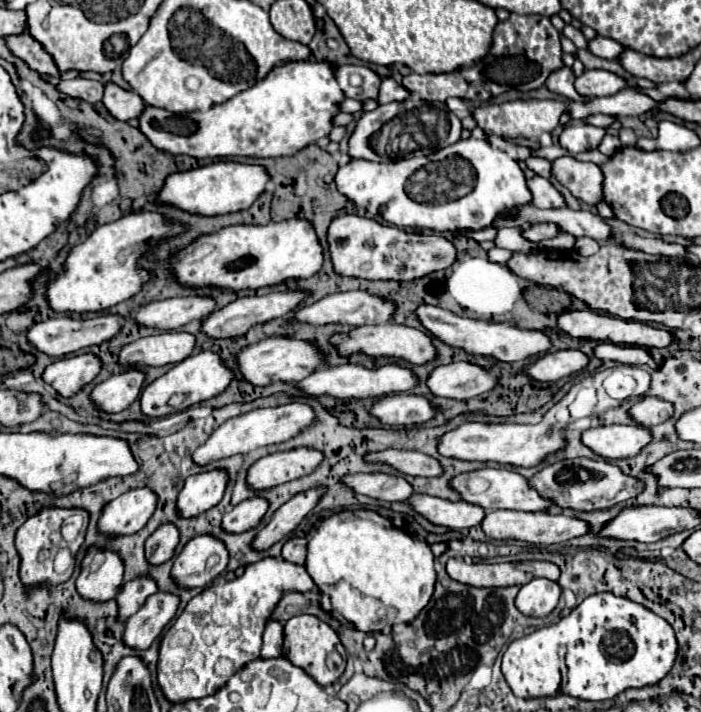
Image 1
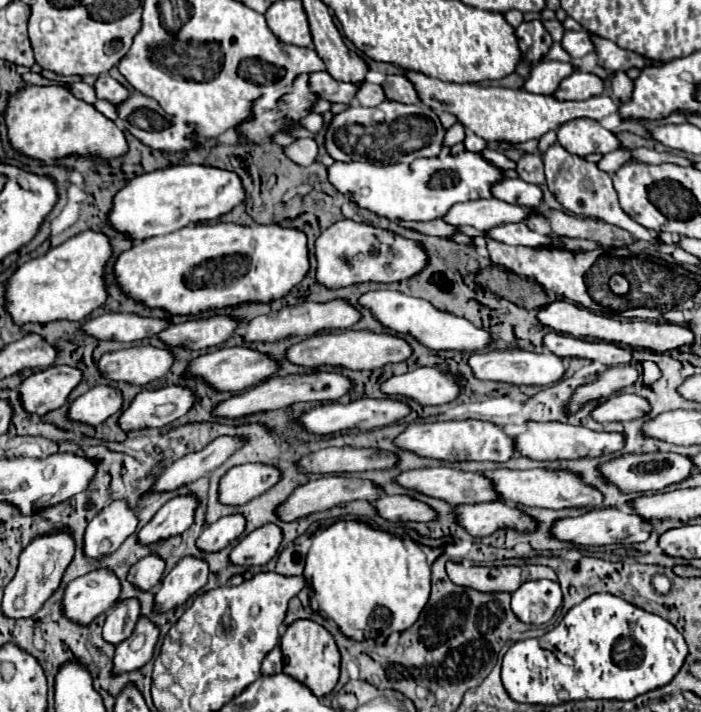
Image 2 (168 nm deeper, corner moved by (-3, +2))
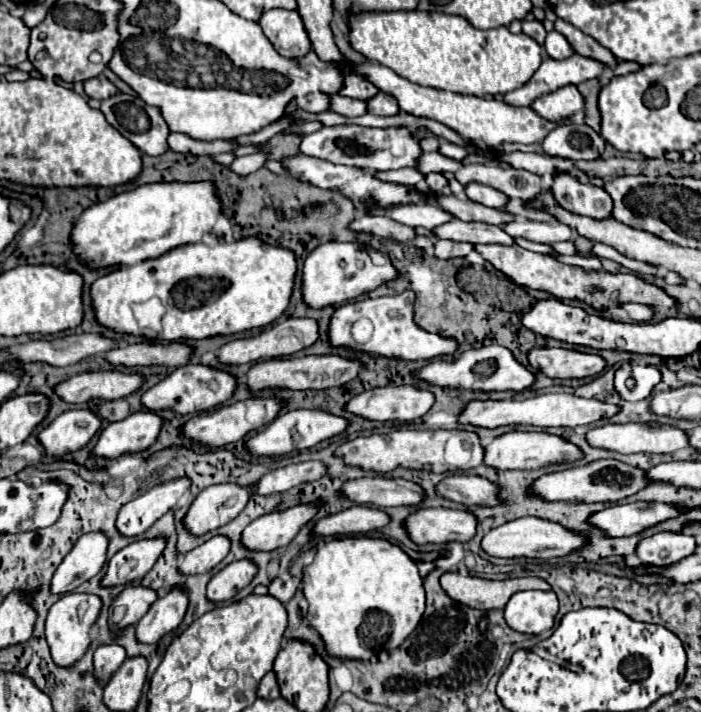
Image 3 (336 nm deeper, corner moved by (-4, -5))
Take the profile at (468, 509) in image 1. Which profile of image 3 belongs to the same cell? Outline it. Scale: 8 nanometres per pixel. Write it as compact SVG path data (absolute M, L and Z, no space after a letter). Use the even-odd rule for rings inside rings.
M352 506L344 512L326 516L316 522L314 534L334 536L334 534L358 534L384 528L390 522L390 516L378 508L370 506Z

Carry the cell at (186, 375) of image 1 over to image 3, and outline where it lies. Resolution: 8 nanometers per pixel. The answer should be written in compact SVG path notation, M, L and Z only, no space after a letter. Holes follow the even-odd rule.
M134 412L128 418L106 426L92 454L104 458L118 458L126 452L142 452L156 442L162 424L164 420L156 412Z

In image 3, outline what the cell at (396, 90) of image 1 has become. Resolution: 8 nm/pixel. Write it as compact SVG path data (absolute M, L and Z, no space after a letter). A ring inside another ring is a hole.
M334 94L332 102L330 102L330 110L346 116L346 118L356 118L356 116L364 116L366 114L366 102L364 100L350 100L346 96Z

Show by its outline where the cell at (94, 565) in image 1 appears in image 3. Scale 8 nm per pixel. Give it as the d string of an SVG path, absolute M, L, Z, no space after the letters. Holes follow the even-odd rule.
M68 592L50 608L46 618L46 640L52 650L52 658L58 666L72 666L78 658L84 656L90 644L90 628L96 624L102 612L102 598L96 594Z

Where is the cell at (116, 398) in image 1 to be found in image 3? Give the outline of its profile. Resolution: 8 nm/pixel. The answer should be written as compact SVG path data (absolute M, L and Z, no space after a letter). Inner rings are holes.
M76 408L60 414L38 434L38 438L50 456L62 456L84 448L100 426L102 420L94 410Z

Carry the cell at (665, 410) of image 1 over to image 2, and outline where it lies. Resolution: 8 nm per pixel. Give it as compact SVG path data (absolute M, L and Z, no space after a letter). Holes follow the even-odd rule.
M613 395L591 411L591 417L599 423L609 421L633 421L643 417L649 411L649 405L645 405L645 399L639 395Z

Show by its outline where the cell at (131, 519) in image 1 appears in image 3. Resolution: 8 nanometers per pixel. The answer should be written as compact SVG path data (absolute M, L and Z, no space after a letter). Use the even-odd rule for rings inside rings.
M88 532L86 536L80 536L70 554L58 566L50 590L54 594L66 594L80 586L84 580L96 576L106 564L108 544L110 538L104 532Z

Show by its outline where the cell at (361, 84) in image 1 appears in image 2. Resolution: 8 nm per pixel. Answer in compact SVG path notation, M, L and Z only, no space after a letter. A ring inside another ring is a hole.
M327 71L321 73L311 73L309 75L309 89L331 103L351 103L353 93L357 91L357 85L345 85L343 81L333 81Z

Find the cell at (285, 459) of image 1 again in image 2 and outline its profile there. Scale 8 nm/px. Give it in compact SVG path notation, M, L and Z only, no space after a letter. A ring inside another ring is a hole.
M247 463L229 469L219 479L219 503L239 507L265 493L265 489L277 483L277 469L263 463Z

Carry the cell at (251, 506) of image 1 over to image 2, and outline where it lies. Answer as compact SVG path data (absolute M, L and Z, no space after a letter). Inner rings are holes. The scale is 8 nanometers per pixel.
M227 515L211 525L207 525L201 535L197 537L195 545L201 551L213 553L213 551L221 551L223 547L227 547L229 543L233 543L235 539L241 537L245 529L245 517L243 515Z

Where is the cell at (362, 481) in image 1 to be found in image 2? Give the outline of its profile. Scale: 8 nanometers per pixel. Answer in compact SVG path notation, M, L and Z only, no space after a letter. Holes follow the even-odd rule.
M329 475L329 477L319 477L315 481L309 481L305 485L299 485L279 507L275 507L275 515L281 519L281 521L297 521L297 519L303 519L303 517L309 517L313 513L319 513L319 511L327 511L331 507L337 507L337 505L343 505L343 503L349 503L349 501L355 501L355 499L365 499L365 501L375 501L377 497L381 497L381 489L375 487L371 481L365 481L365 479L357 479L357 477L341 477L341 475Z

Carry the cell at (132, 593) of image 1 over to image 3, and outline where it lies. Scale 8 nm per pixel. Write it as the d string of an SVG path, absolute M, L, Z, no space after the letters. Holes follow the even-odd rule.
M102 644L94 652L94 674L100 680L100 684L106 684L110 676L118 670L118 666L124 662L126 650L118 644Z

